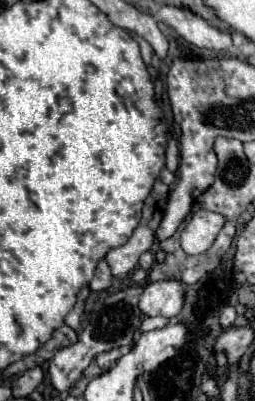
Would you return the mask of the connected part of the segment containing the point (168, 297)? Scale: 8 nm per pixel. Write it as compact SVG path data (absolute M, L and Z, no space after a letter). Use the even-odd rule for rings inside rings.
M155 281L149 283L141 295L139 309L147 317L163 315L163 317L177 317L181 313L185 301L185 289L181 281Z

